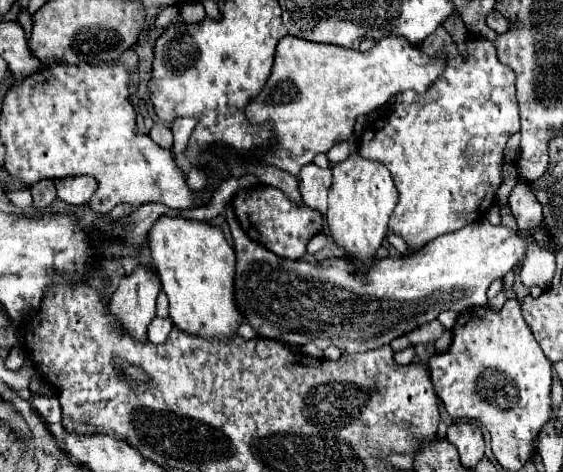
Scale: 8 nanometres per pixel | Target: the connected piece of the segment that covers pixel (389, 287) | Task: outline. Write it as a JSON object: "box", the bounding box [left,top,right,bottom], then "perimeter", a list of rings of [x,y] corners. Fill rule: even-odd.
{"box":[225,204,527,352],"perimeter":[[[229,204],[229,208],[227,208],[225,216],[227,216],[227,224],[229,224],[229,228],[231,228],[233,242],[235,242],[235,252],[237,252],[235,298],[237,298],[239,310],[243,312],[245,320],[247,320],[261,336],[265,336],[265,338],[281,340],[281,342],[293,344],[293,346],[303,346],[303,344],[309,344],[309,342],[311,342],[311,344],[315,344],[315,346],[321,348],[321,350],[325,350],[325,348],[331,346],[331,344],[339,346],[343,352],[367,352],[367,350],[375,350],[375,348],[381,348],[381,346],[389,344],[393,338],[397,338],[397,336],[401,336],[401,334],[405,334],[405,332],[409,332],[409,330],[413,330],[413,328],[417,328],[417,326],[421,326],[421,324],[425,324],[425,322],[435,320],[437,314],[443,312],[443,310],[463,312],[463,310],[467,310],[467,308],[487,306],[487,296],[485,296],[487,288],[489,288],[495,280],[503,278],[507,272],[511,272],[511,270],[523,266],[525,256],[527,256],[525,232],[519,232],[519,230],[517,230],[517,232],[513,234],[513,230],[509,230],[507,226],[493,226],[487,218],[481,218],[481,220],[475,220],[475,222],[467,224],[467,226],[461,228],[459,232],[443,234],[443,236],[431,240],[427,246],[423,246],[421,250],[417,250],[417,252],[411,254],[411,256],[407,254],[407,256],[399,256],[399,258],[383,258],[383,260],[379,260],[379,262],[375,260],[375,262],[369,266],[369,272],[365,272],[365,274],[353,274],[353,272],[351,272],[351,262],[345,260],[345,258],[329,258],[329,260],[323,260],[321,264],[309,264],[309,262],[303,262],[303,260],[287,260],[287,258],[283,258],[283,264],[281,264],[281,258],[279,258],[277,254],[273,254],[271,250],[267,250],[267,248],[261,246],[259,242],[253,242],[253,240],[243,232],[243,228],[241,228],[241,224],[239,224],[239,220],[237,220],[237,216],[235,216],[231,204]]]}

